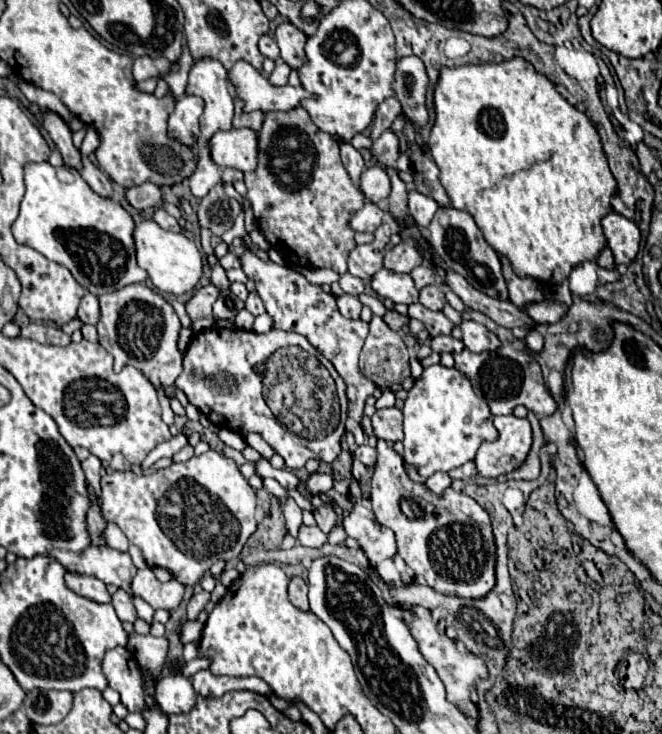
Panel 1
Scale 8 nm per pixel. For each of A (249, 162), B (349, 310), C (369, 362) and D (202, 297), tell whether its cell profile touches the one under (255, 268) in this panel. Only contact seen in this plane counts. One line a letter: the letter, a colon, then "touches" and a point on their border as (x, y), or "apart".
A: apart
B: touches (342, 314)
C: touches (359, 357)
D: apart

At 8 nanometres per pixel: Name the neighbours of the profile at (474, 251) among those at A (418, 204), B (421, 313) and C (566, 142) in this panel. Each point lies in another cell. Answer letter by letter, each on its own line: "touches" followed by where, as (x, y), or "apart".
A: touches (432, 218)
B: apart
C: touches (478, 228)

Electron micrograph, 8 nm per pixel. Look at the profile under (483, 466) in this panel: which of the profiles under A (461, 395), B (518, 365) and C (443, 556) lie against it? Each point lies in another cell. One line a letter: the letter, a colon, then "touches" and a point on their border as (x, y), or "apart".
A: touches (488, 441)
B: touches (503, 414)
C: apart

